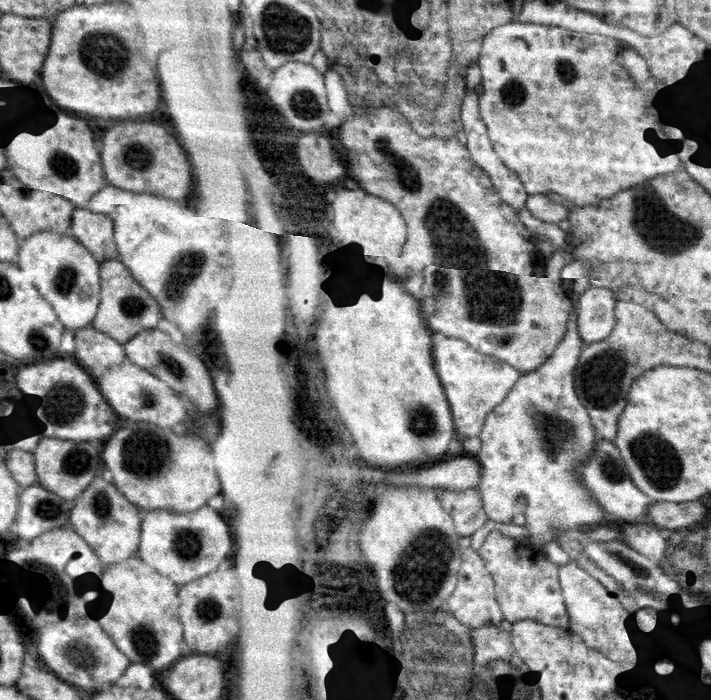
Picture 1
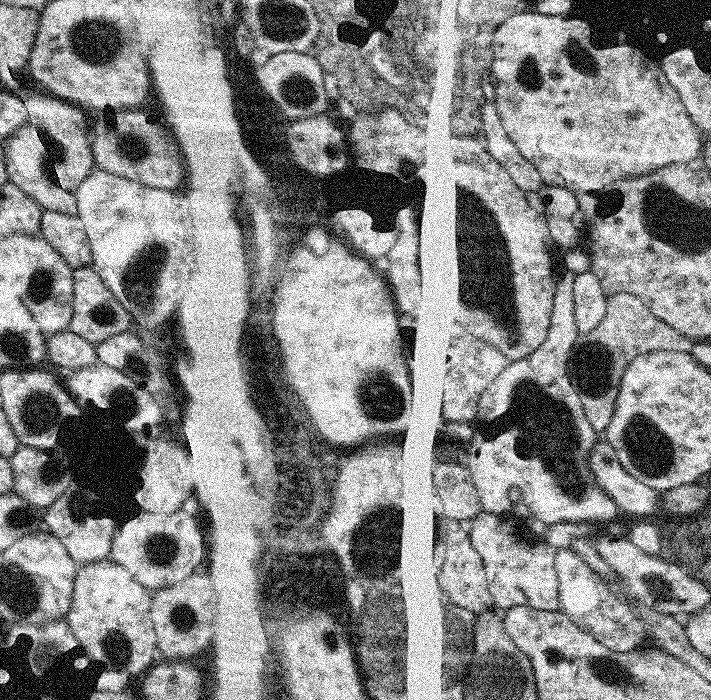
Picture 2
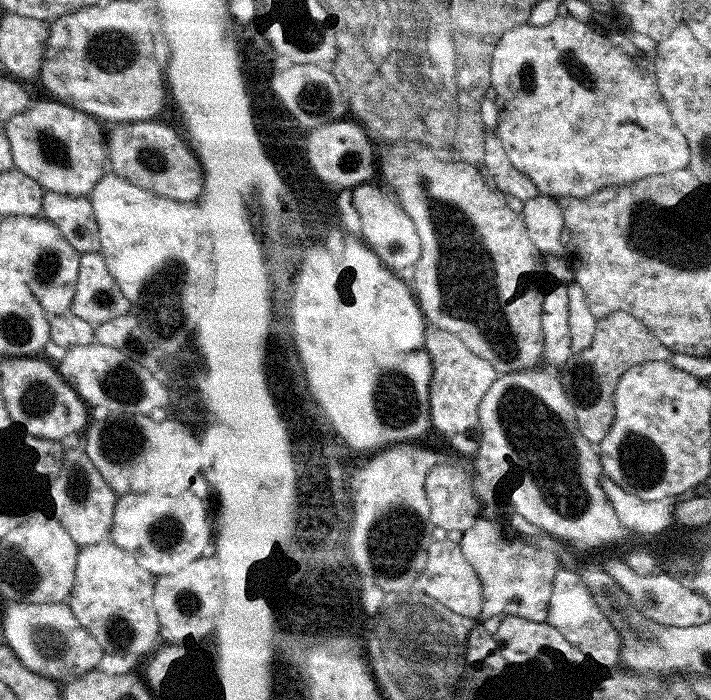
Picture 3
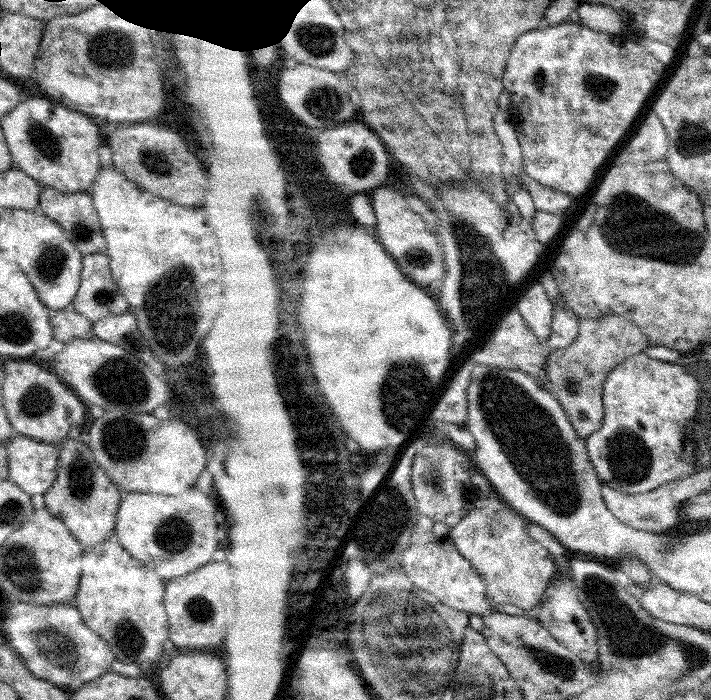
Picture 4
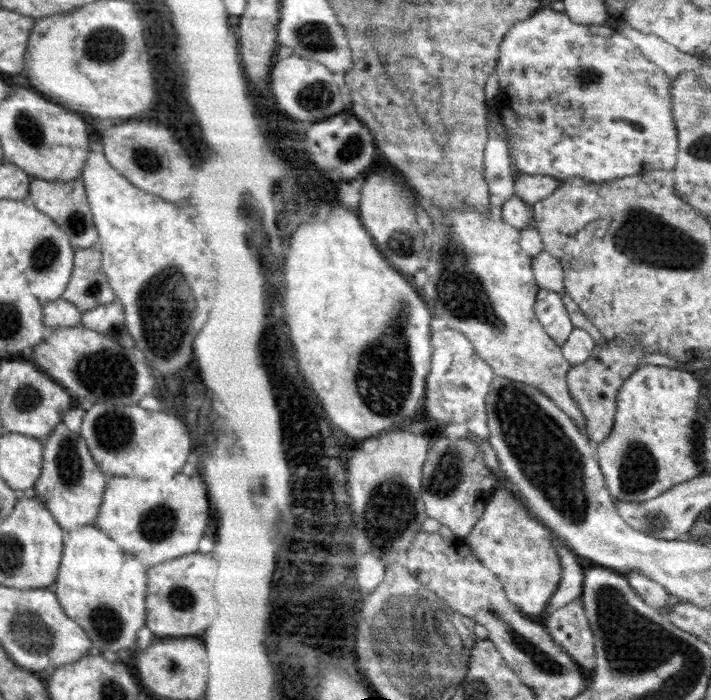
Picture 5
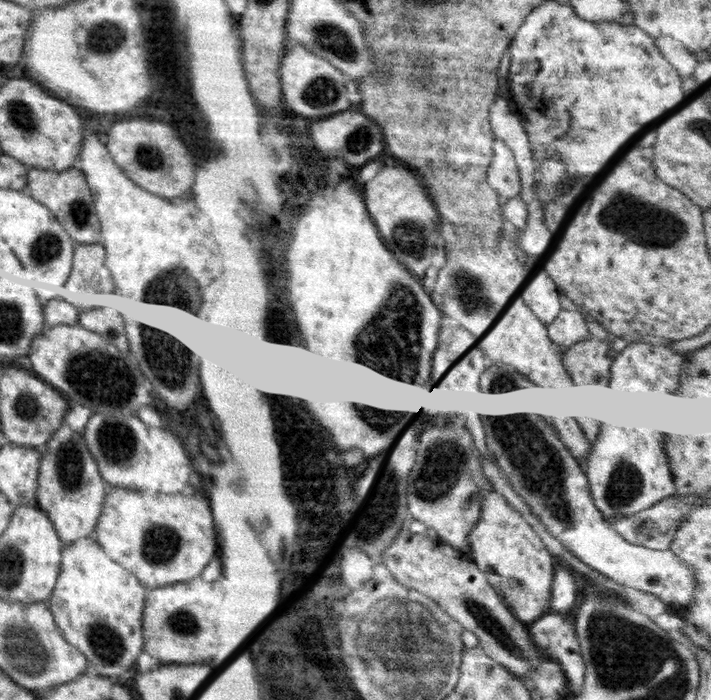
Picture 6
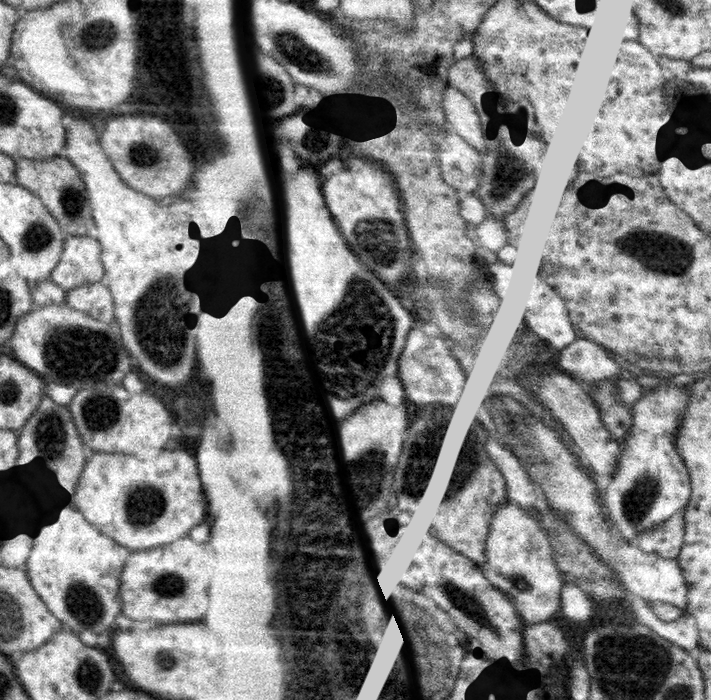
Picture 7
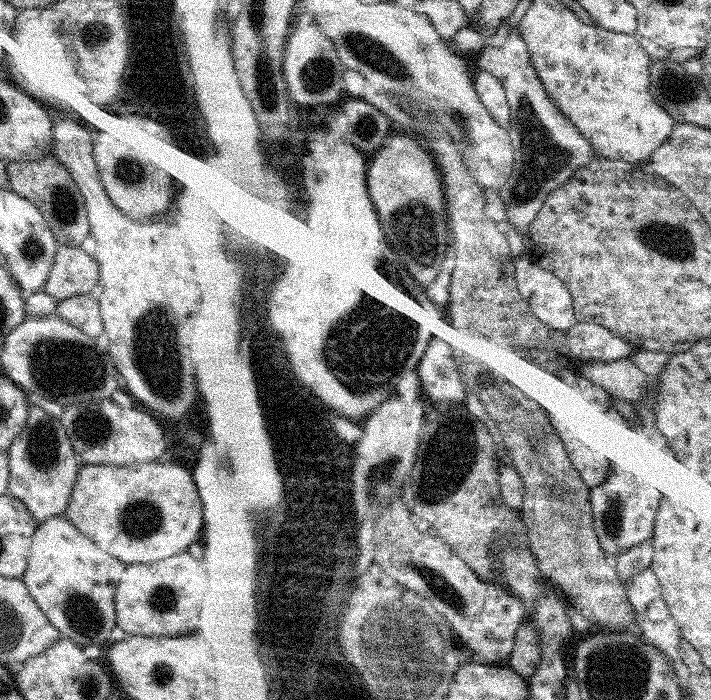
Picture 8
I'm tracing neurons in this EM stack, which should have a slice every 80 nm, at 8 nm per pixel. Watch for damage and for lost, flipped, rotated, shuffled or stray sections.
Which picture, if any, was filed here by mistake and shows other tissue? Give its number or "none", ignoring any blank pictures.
none

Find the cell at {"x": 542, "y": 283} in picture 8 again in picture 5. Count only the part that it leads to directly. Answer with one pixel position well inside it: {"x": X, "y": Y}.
{"x": 550, "y": 309}

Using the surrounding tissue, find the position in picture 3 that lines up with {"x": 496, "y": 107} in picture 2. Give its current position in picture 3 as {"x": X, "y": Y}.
{"x": 493, "y": 119}

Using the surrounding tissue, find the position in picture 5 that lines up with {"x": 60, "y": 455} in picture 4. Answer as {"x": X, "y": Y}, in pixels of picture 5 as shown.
{"x": 54, "y": 452}

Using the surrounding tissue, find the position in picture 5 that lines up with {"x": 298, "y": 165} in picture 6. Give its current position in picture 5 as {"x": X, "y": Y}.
{"x": 292, "y": 170}

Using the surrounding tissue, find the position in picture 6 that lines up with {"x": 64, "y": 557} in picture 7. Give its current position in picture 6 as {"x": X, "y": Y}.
{"x": 80, "y": 586}

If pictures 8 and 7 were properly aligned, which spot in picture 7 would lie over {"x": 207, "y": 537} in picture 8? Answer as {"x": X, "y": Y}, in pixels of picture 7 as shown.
{"x": 210, "y": 519}

